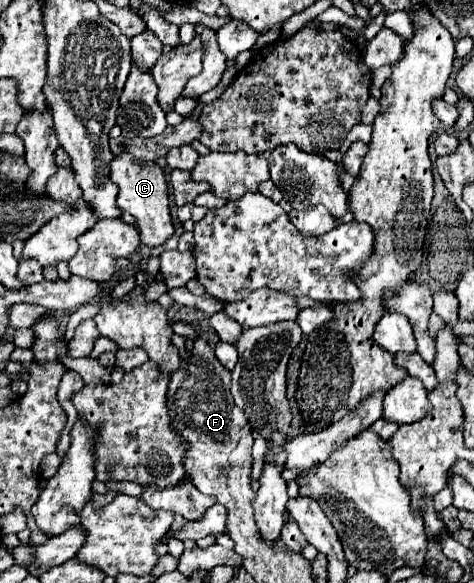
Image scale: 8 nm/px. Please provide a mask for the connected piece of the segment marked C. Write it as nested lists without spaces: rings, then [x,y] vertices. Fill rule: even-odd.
[[[132,155],[114,157],[110,163],[112,175],[110,179],[120,187],[118,193],[118,209],[122,213],[130,213],[136,219],[140,229],[142,245],[160,247],[174,235],[174,225],[170,217],[170,199],[168,199],[168,183],[164,171],[156,163],[138,163]]]

